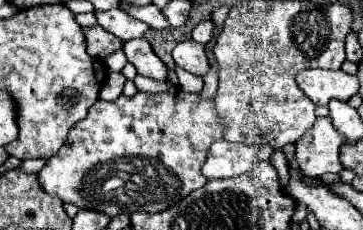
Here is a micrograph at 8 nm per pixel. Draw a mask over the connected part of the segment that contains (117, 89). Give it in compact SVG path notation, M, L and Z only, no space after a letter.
M108 73L106 83L102 84L102 91L100 91L100 99L104 101L114 101L118 95L122 95L122 90L126 78L122 73Z

